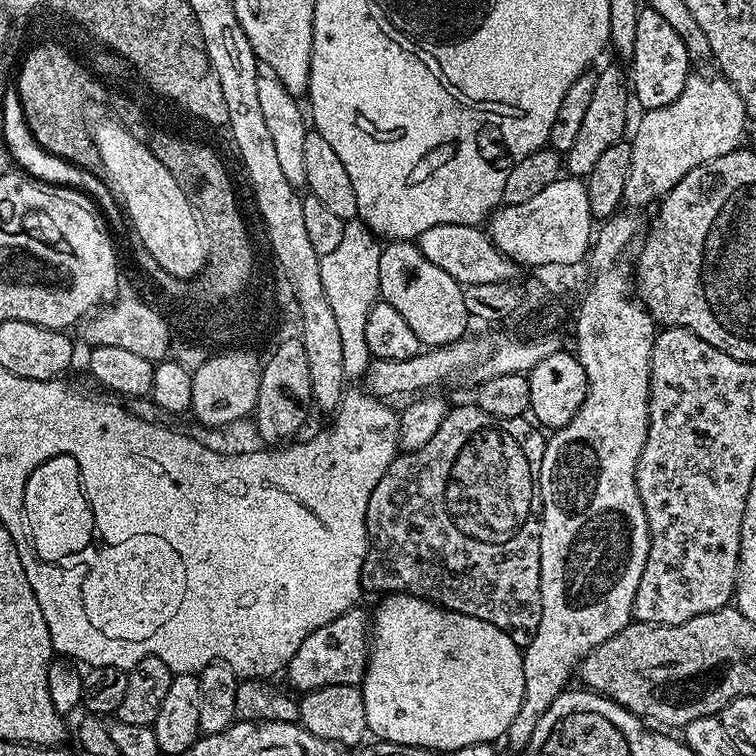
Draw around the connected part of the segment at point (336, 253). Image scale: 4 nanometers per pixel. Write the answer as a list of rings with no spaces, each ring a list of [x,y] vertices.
[[[357,218],[345,223],[342,239],[333,252],[320,257],[320,278],[330,310],[334,310],[334,322],[338,322],[338,338],[342,338],[342,362],[349,377],[363,377],[370,361],[366,322],[380,295],[378,262],[381,247],[376,233]]]

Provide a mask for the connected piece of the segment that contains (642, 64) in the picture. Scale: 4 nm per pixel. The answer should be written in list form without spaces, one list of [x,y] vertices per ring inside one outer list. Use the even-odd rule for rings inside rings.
[[[645,6],[638,14],[638,30],[634,30],[634,50],[630,53],[630,60],[630,92],[635,103],[637,100],[644,110],[666,106],[675,100],[690,73],[690,57],[682,38],[678,38],[678,33],[667,24],[666,18]]]

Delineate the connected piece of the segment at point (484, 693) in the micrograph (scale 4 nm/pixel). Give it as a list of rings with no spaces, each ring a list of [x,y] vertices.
[[[388,594],[383,597],[380,610],[374,614],[374,637],[370,646],[368,670],[364,676],[362,691],[366,706],[366,722],[368,732],[377,736],[377,741],[385,744],[405,744],[406,746],[426,746],[436,749],[440,754],[451,754],[462,746],[490,744],[507,733],[510,722],[518,714],[524,701],[524,657],[521,645],[513,642],[511,635],[498,626],[486,622],[482,618],[474,618],[470,614],[452,612],[449,608],[441,608],[431,600],[423,600],[407,594]]]

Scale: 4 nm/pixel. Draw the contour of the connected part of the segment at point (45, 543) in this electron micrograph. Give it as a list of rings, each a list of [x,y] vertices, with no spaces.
[[[55,456],[30,474],[24,491],[24,519],[31,546],[45,562],[64,562],[60,560],[71,552],[83,553],[93,543],[96,527],[92,508],[84,495],[80,467],[74,458]]]

